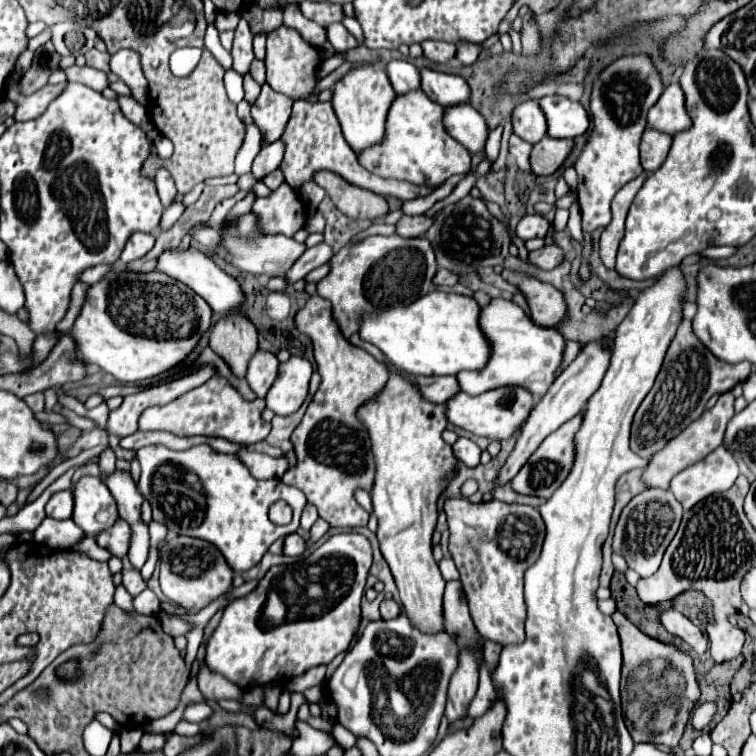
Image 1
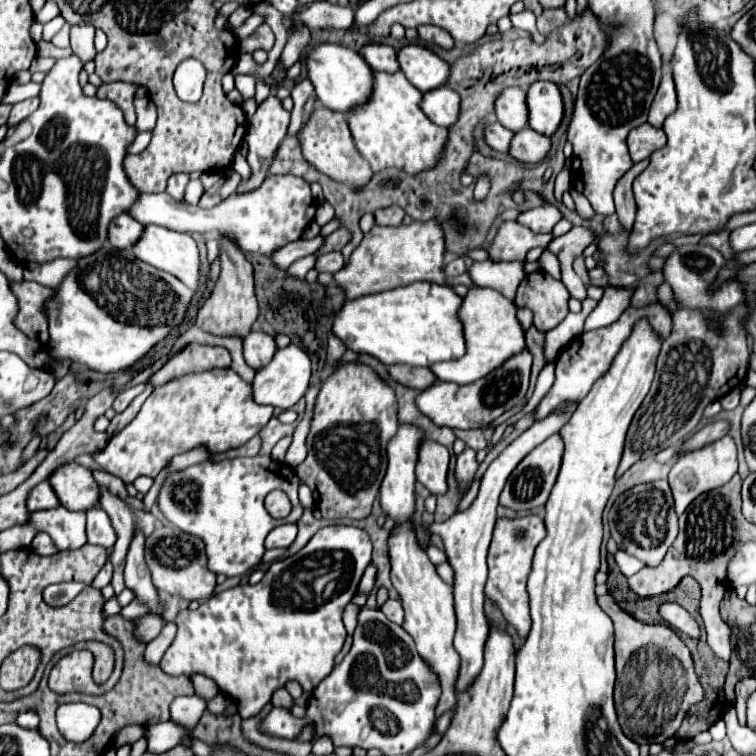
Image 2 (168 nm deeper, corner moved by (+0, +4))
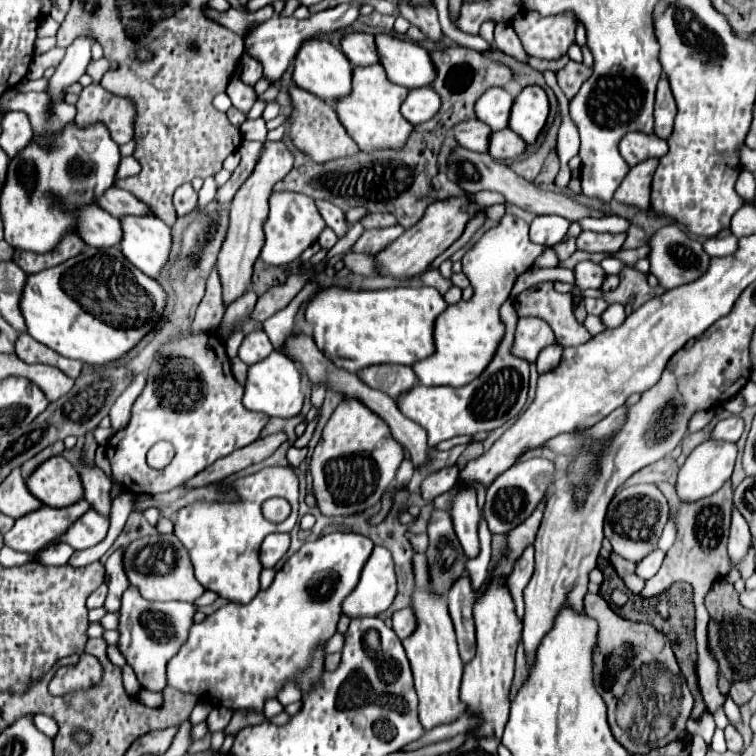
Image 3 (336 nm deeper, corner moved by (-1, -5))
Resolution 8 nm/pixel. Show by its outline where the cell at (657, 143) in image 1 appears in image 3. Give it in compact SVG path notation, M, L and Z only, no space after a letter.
M627 133L619 143L619 151L623 159L633 167L651 157L663 157L667 153L667 141L659 139L657 135L647 133Z

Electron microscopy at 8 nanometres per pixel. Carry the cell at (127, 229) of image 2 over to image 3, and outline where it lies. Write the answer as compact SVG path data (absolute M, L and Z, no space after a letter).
M87 207L83 209L83 213L79 211L77 217L79 217L77 231L87 245L105 249L105 247L111 247L111 245L115 247L121 243L123 235L121 235L119 219L115 219L101 207Z

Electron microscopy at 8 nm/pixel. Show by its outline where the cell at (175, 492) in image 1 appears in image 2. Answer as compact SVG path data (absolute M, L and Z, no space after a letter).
M270 454L222 460L218 464L204 462L190 466L184 472L170 474L160 490L158 506L170 524L178 526L182 532L198 536L204 542L210 572L232 578L258 566L264 554L264 538L272 528L282 524L282 520L272 518L264 508L268 492L278 488L284 490L292 500L292 512L284 522L298 522L302 516L298 484L300 480L296 482L294 468L274 460Z

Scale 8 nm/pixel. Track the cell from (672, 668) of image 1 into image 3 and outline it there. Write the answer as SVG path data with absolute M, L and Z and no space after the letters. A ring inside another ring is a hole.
M585 595L585 613L599 623L599 643L595 649L595 685L607 703L609 725L615 739L635 755L649 753L655 747L671 743L671 739L683 737L685 723L693 709L693 695L687 689L685 677L681 677L671 641L653 625L631 623L619 617L611 611L609 603L601 595ZM627 649L633 651L633 657L625 657ZM671 715L675 715L675 721ZM633 719L635 731L619 727L619 723L625 725Z

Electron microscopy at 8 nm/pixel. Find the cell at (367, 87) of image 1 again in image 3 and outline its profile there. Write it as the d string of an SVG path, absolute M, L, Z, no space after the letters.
M311 39L309 43L303 43L303 47L295 57L293 81L305 91L311 91L315 97L325 99L327 103L335 103L335 99L343 99L343 95L351 95L351 69L353 65L343 55L341 49L337 49L325 39Z

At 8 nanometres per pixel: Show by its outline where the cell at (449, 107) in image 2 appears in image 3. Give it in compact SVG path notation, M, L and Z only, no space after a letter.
M421 87L409 91L407 99L401 105L401 113L409 123L419 125L427 123L427 119L433 119L439 113L439 107L441 107L439 93L433 91L431 87Z

